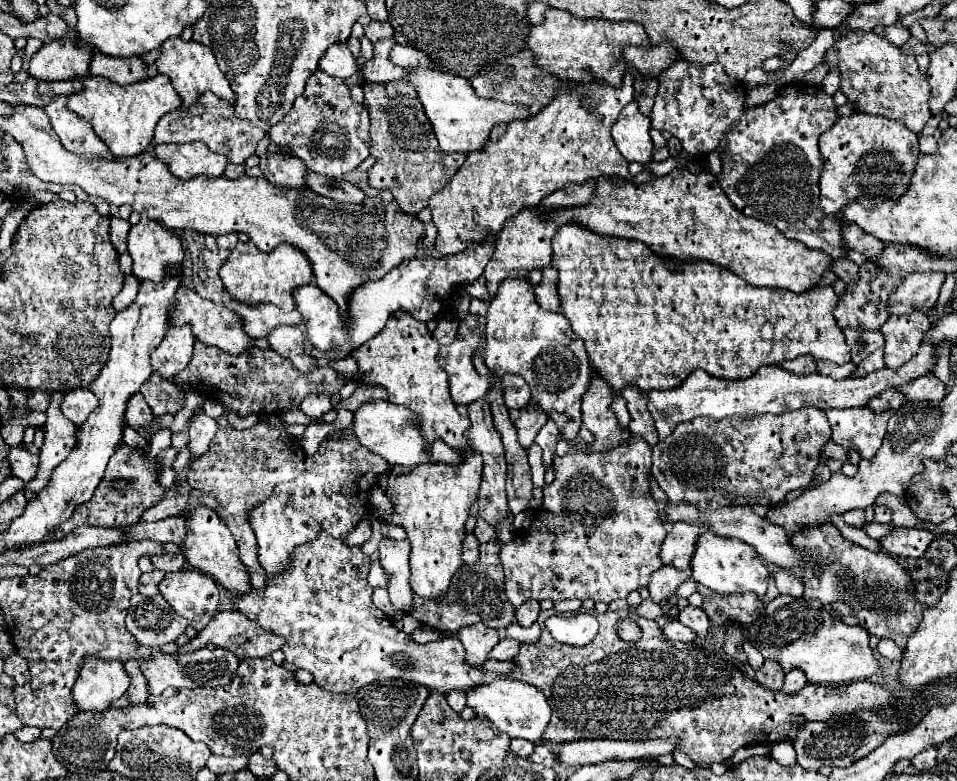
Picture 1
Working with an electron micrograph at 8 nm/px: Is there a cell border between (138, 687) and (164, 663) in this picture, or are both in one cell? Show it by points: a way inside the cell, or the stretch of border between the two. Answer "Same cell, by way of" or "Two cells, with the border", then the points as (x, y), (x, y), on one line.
Two cells, with the border (150, 695), (147, 679), (143, 676), (140, 669), (140, 661), (150, 657), (153, 654), (153, 650)

